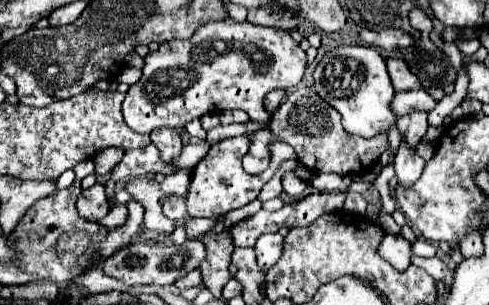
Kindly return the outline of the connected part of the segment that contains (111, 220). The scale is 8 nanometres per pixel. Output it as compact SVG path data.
M117 204L115 210L111 210L111 212L101 220L101 224L103 224L107 230L111 230L111 228L115 228L115 226L121 226L121 224L127 220L127 216L129 216L127 206L125 206L125 204Z

